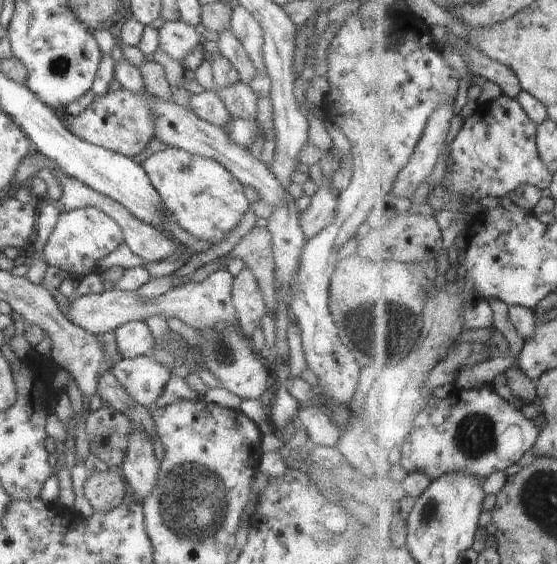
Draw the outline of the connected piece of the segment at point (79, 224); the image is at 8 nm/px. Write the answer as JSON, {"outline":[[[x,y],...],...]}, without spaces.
{"outline":[[[84,207],[59,214],[56,226],[45,242],[43,257],[47,265],[59,267],[71,277],[85,277],[99,259],[113,253],[123,241],[123,231],[114,218],[100,209]]]}

